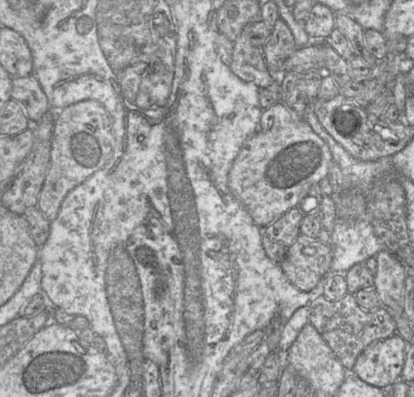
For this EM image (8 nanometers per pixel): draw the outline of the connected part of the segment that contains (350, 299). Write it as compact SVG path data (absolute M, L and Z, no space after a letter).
M349 292L337 301L330 301L322 294L308 305L308 309L309 322L321 334L342 365L350 371L359 354L369 344L396 333L396 322L390 310L380 306L375 310L366 311L358 305L354 294Z

